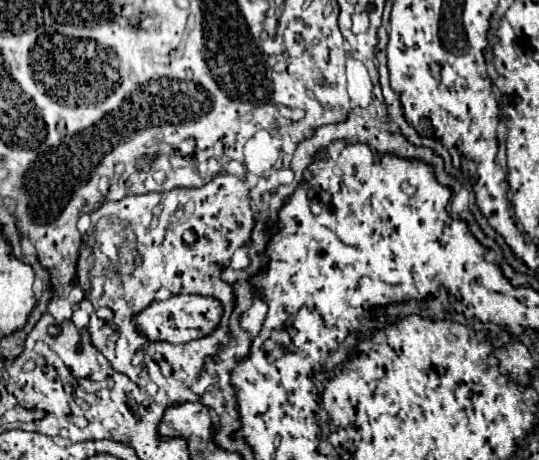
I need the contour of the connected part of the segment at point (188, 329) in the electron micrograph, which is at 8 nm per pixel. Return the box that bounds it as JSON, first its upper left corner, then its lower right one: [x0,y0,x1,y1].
[135,296,223,344]

